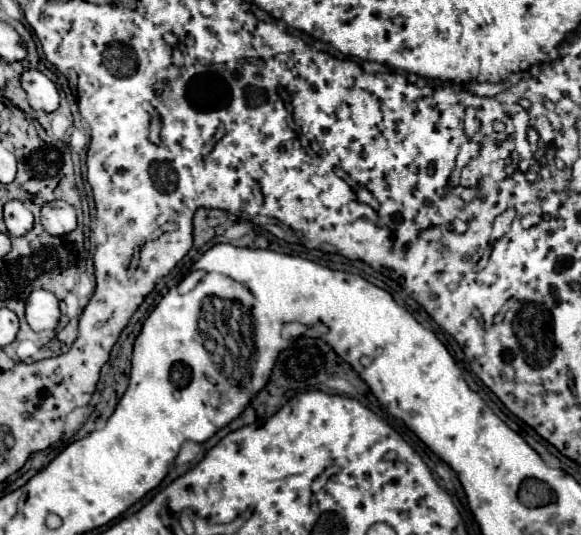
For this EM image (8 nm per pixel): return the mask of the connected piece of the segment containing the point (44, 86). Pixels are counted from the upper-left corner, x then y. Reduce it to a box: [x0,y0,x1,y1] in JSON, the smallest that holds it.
[21,70,59,112]

